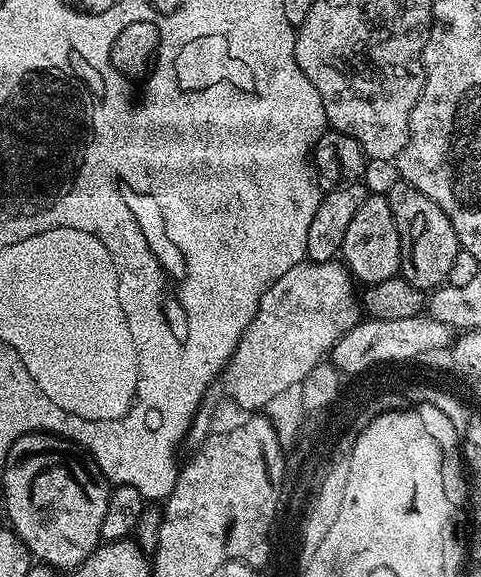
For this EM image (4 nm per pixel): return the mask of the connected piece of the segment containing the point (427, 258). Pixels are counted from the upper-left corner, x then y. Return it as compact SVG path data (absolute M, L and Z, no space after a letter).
M395 179L385 196L389 211L393 211L393 219L397 223L397 235L401 239L399 273L420 291L439 288L446 282L453 259L457 259L461 248L457 231L453 231L453 223L449 223L449 215L445 215L445 211L441 211L441 207L437 207L429 195L421 195L417 187L402 179Z

